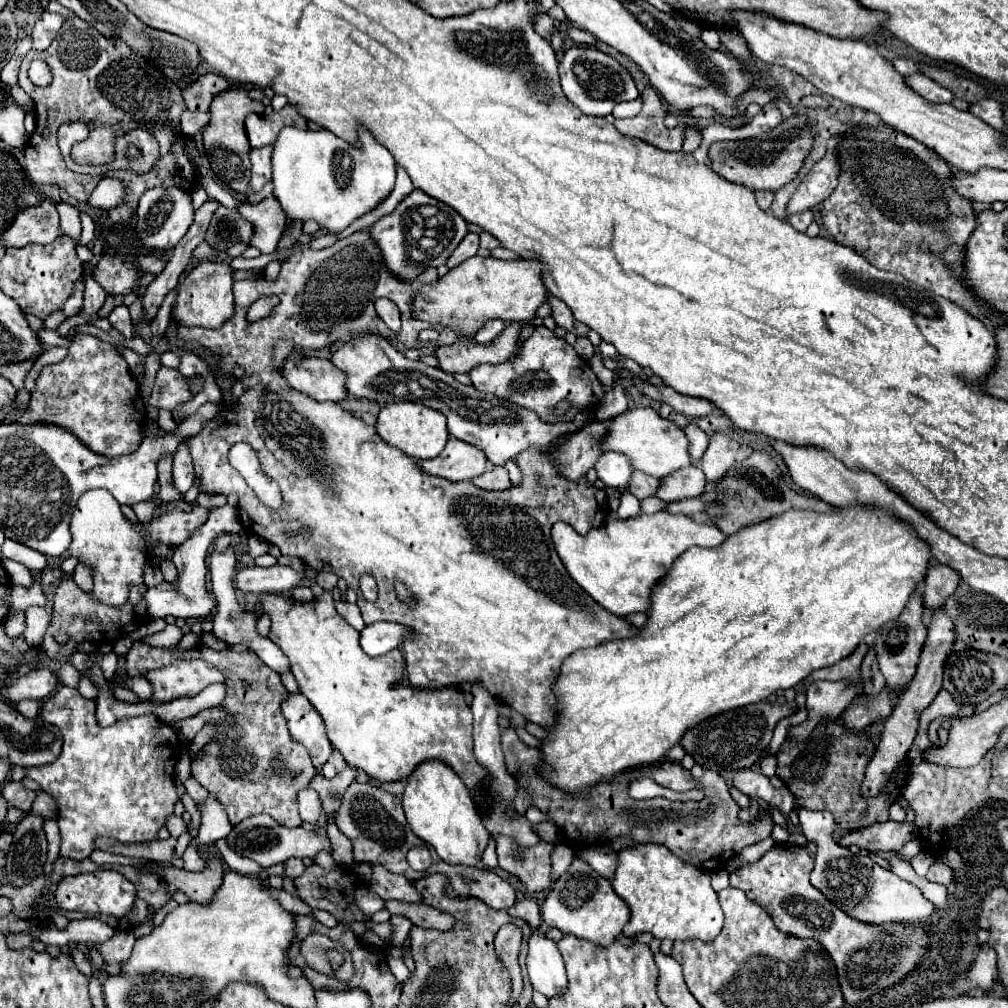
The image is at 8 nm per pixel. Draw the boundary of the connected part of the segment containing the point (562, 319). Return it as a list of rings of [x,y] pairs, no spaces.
[[[549,295],[549,305],[553,307],[553,319],[555,319],[555,323],[557,323],[559,327],[563,327],[563,329],[567,329],[567,331],[571,331],[571,333],[575,333],[575,335],[579,335],[579,337],[585,337],[585,335],[591,331],[589,327],[585,327],[585,323],[575,321],[573,313],[569,311],[569,307],[567,307],[561,299]]]

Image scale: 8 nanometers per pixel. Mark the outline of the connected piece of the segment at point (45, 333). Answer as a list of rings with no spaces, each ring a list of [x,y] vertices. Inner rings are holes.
[[[39,329],[37,331],[37,337],[39,337],[43,349],[51,349],[51,347],[57,347],[57,345],[63,345],[65,347],[69,343],[67,337],[59,337],[57,331],[51,331],[51,329]]]

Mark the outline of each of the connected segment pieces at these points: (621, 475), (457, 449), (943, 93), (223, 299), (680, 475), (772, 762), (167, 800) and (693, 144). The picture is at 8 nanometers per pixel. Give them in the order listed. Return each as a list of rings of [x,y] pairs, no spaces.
[[[609,451],[597,461],[595,469],[597,469],[597,477],[607,487],[623,487],[623,489],[629,487],[633,465],[627,455],[617,453],[617,451]]]
[[[449,437],[445,449],[435,459],[419,461],[421,469],[449,481],[469,481],[487,471],[489,459],[485,453],[465,441]]]
[[[917,73],[917,75],[907,77],[907,85],[915,93],[919,93],[923,99],[927,99],[931,103],[951,103],[955,99],[955,95],[949,89],[941,87],[939,83],[935,83],[933,79],[925,77],[923,73]]]
[[[201,261],[187,277],[183,285],[179,285],[179,295],[173,305],[173,319],[177,323],[185,323],[187,327],[209,327],[217,329],[225,321],[235,315],[235,297],[233,297],[233,269],[227,263],[219,261]]]
[[[685,467],[685,471],[675,471],[675,475],[669,475],[669,479],[661,479],[661,491],[657,491],[659,499],[665,501],[681,501],[703,495],[707,489],[705,475],[701,467]]]
[[[773,753],[761,757],[761,773],[763,773],[763,775],[773,777],[773,775],[775,775],[775,767],[777,767],[777,759],[775,759]]]
[[[59,685],[55,695],[41,701],[41,717],[47,723],[53,723],[63,733],[63,751],[61,755],[41,767],[27,767],[25,777],[37,781],[45,793],[57,801],[57,823],[61,829],[61,855],[69,859],[87,859],[93,851],[93,837],[105,835],[121,843],[153,841],[157,831],[165,825],[165,819],[173,813],[175,803],[179,801],[177,789],[173,783],[175,765],[179,761],[179,735],[177,731],[161,721],[155,713],[125,717],[115,725],[101,727],[95,717],[97,701],[85,699],[75,687]]]
[[[693,127],[687,129],[685,133],[685,143],[683,143],[683,153],[693,153],[701,145],[701,133]]]

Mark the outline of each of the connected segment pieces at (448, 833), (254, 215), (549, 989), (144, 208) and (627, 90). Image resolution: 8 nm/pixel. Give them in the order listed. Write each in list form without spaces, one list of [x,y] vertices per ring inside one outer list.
[[[429,759],[417,765],[405,781],[405,793],[401,799],[407,823],[411,825],[413,833],[425,839],[425,843],[433,845],[445,863],[463,863],[475,867],[481,865],[481,855],[487,847],[489,831],[481,821],[469,789],[445,761]]]
[[[273,195],[257,205],[239,205],[239,213],[245,221],[253,225],[251,247],[257,247],[265,255],[273,253],[285,229],[285,219],[281,219],[281,207],[273,199]]]
[[[537,931],[529,937],[527,971],[533,989],[541,991],[545,997],[561,995],[567,987],[565,965],[557,943]]]
[[[155,187],[155,189],[149,189],[141,195],[139,209],[137,209],[135,233],[137,233],[143,247],[153,249],[153,251],[173,249],[181,241],[181,237],[187,233],[191,223],[193,223],[191,195],[185,195],[185,191],[181,191],[177,187],[169,187],[169,189]]]
[[[583,47],[567,49],[559,63],[559,75],[561,75],[563,93],[567,95],[567,99],[575,107],[579,107],[585,115],[591,115],[591,117],[605,117],[613,111],[613,107],[619,101],[633,101],[639,97],[629,71],[613,57],[597,49],[583,49]]]

